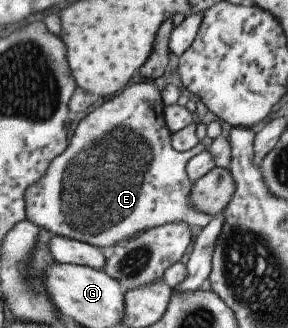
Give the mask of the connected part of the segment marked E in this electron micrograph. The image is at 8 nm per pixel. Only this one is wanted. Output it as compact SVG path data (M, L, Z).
M139 80L130 84L128 88L124 88L120 94L116 94L113 98L102 102L100 106L96 106L94 110L89 110L85 117L76 125L75 132L72 132L72 136L68 140L67 147L48 163L45 173L25 190L23 201L25 202L26 219L39 226L39 228L44 228L44 230L51 232L52 235L62 235L66 238L91 244L96 248L121 244L123 241L129 239L130 236L138 234L140 230L151 229L152 227L166 223L196 224L196 226L203 227L212 217L204 215L198 210L195 211L189 205L187 196L193 182L186 176L185 166L189 157L201 153L206 148L203 144L198 143L190 150L184 152L174 150L171 145L168 127L163 120L163 108L164 104L161 99L161 92L158 91L154 82L152 80Z

